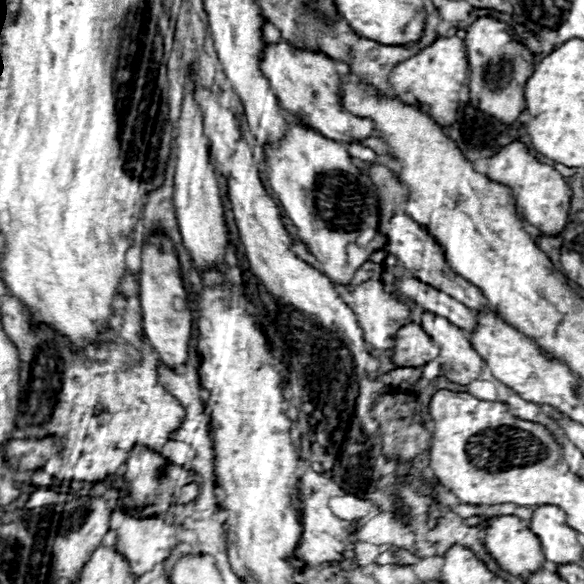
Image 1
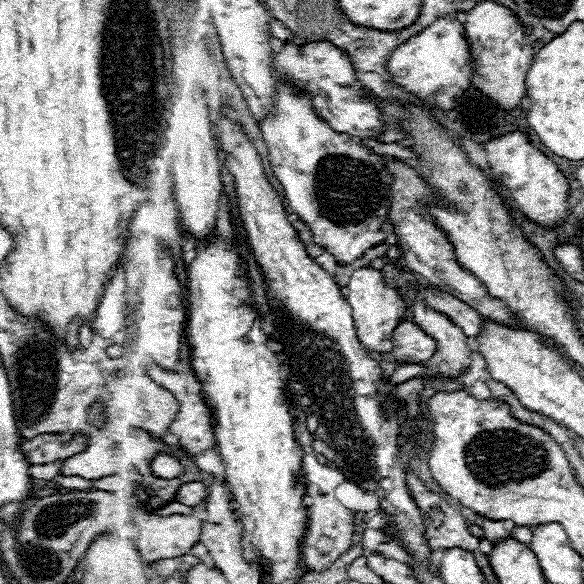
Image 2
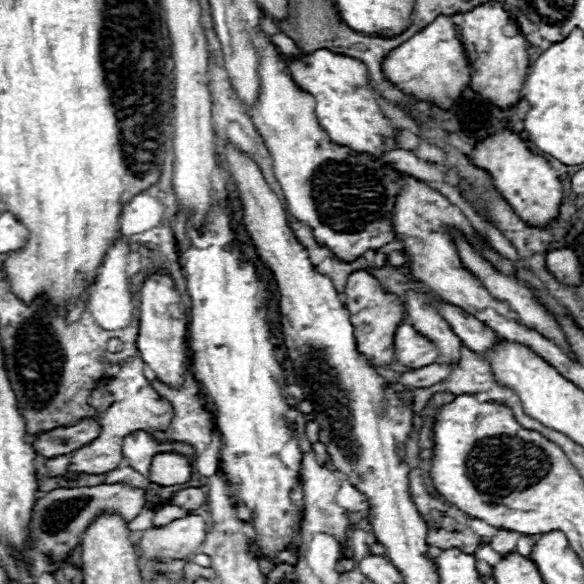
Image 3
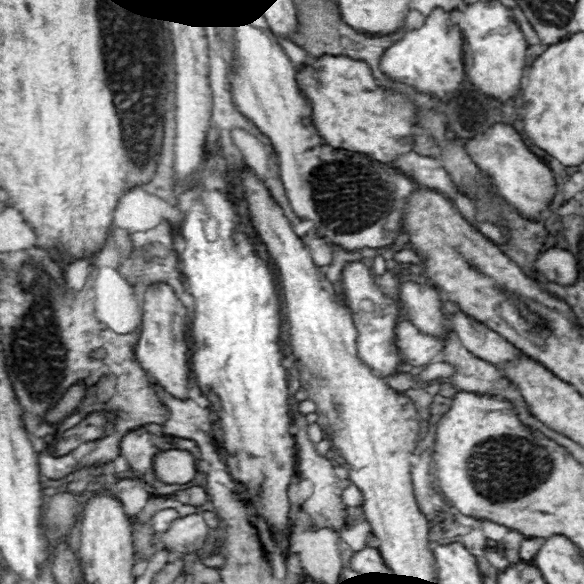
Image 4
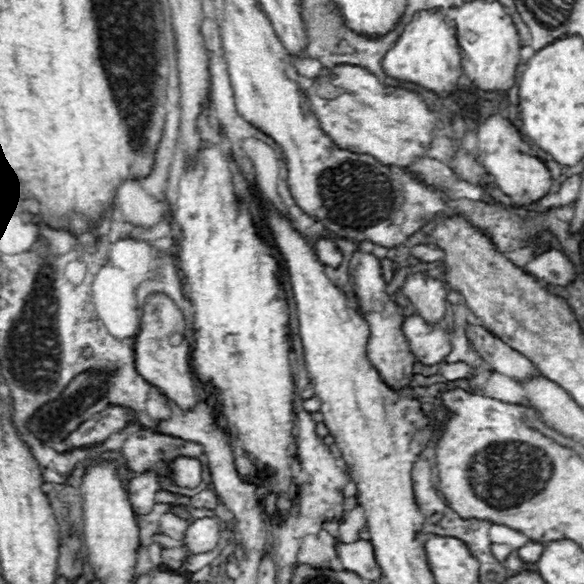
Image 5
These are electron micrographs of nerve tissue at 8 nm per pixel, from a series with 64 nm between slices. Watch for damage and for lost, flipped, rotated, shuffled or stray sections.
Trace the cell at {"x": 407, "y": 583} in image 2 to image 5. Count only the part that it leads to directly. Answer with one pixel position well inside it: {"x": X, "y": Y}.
{"x": 359, "y": 557}

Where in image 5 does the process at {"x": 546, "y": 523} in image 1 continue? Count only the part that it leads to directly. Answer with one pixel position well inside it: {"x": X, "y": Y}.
{"x": 567, "y": 570}

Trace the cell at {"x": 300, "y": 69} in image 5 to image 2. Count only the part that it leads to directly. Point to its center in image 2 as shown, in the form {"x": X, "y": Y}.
{"x": 279, "y": 30}

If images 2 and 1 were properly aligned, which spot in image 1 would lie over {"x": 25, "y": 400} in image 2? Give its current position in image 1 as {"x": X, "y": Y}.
{"x": 33, "y": 388}

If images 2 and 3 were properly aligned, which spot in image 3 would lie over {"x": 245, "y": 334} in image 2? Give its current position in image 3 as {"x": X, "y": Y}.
{"x": 244, "y": 340}

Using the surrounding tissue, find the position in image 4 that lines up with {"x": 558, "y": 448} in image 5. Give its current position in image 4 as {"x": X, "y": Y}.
{"x": 559, "y": 445}

